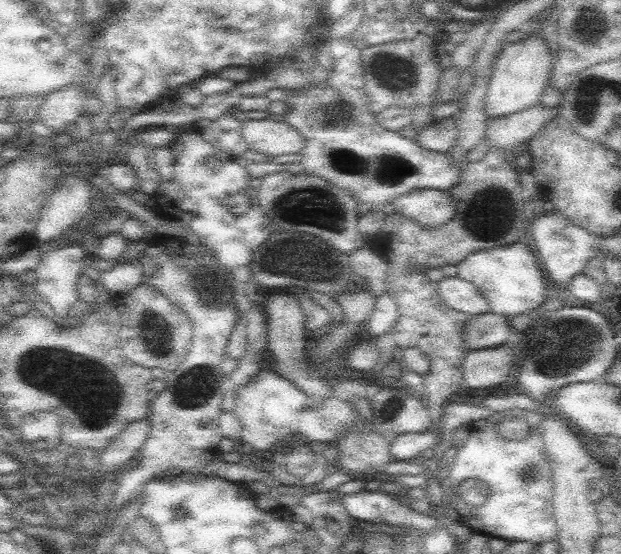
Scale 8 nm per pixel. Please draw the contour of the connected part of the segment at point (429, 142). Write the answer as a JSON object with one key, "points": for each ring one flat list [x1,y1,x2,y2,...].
{"points":[[447,114,439,122,431,122,421,130,421,134,415,134,415,142,427,150,433,152,447,152,455,144,455,138,459,134,459,128,455,124,455,116]]}

